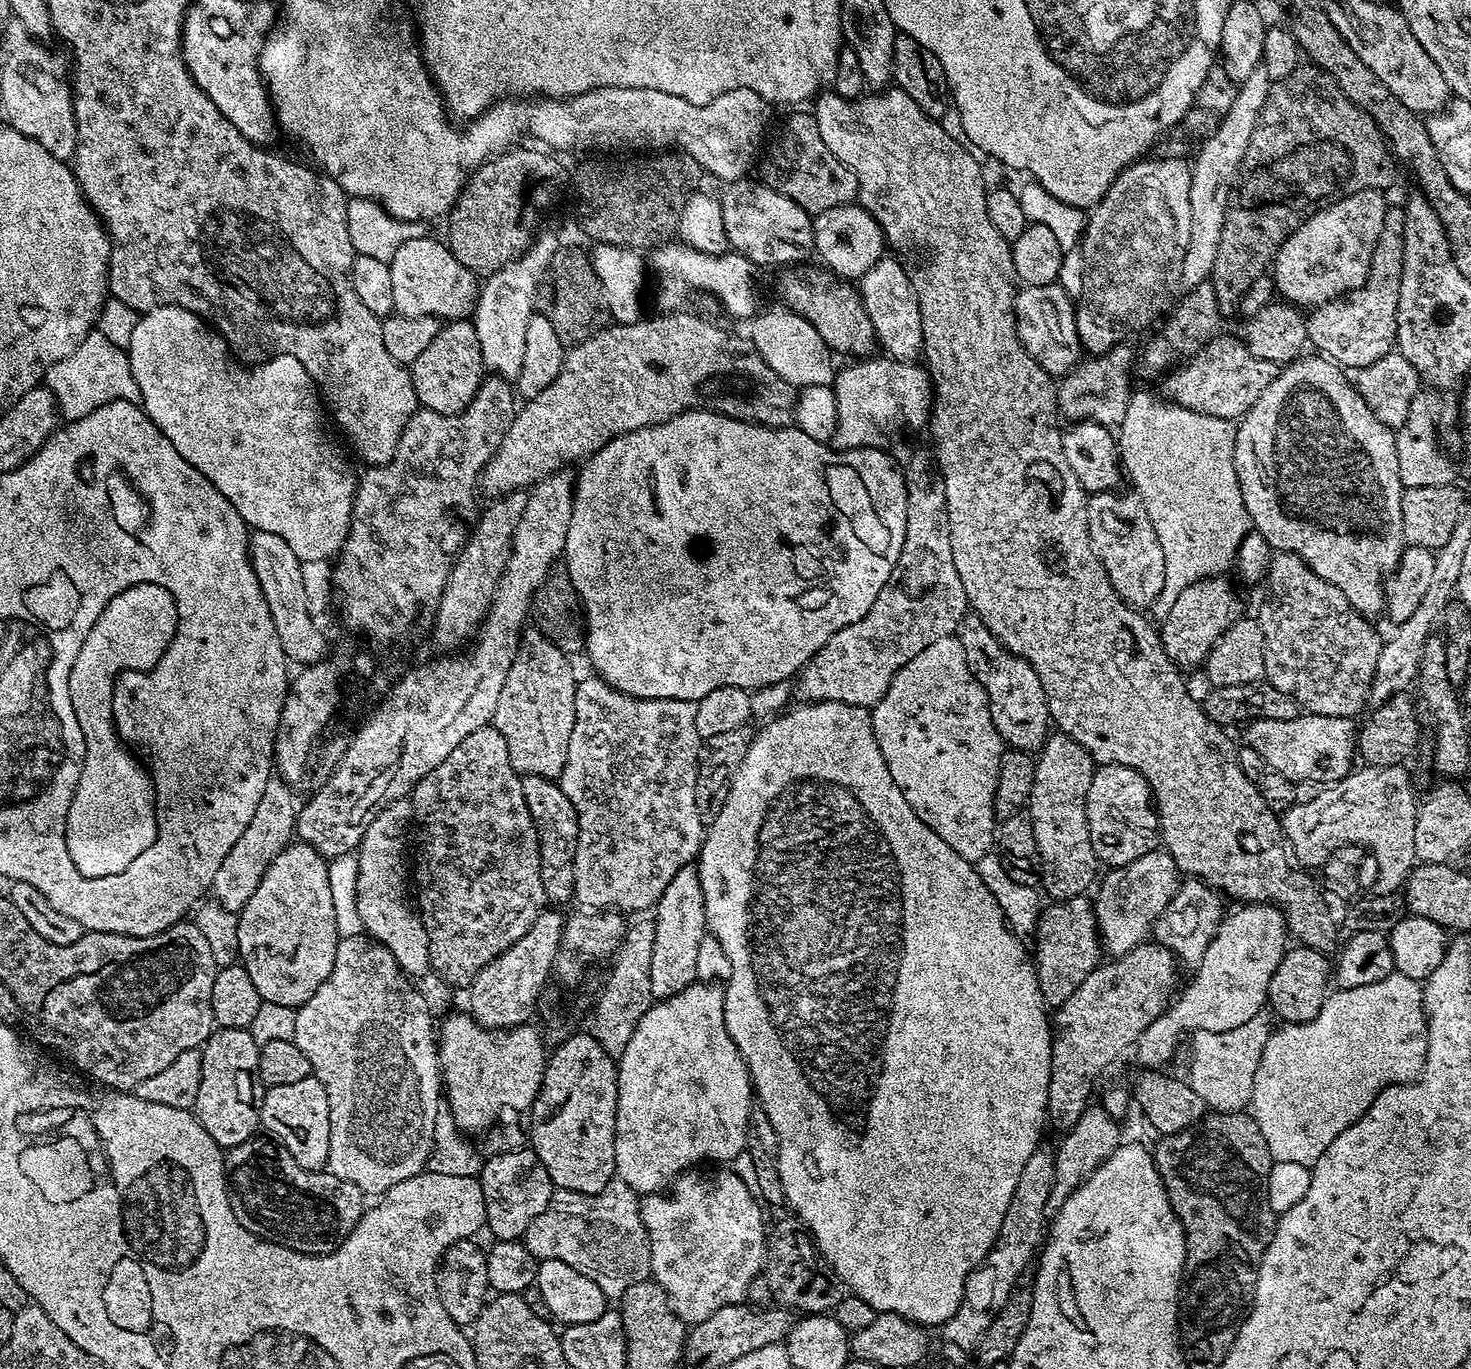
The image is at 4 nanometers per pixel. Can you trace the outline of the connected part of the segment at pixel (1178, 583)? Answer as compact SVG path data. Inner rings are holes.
M1133 391L1132 399L1128 401L1128 409L1124 415L1124 420L1118 426L1118 451L1120 454L1120 462L1125 473L1132 475L1131 487L1134 489L1135 495L1139 496L1140 501L1144 503L1146 514L1150 518L1150 522L1154 526L1154 534L1158 534L1158 543L1162 545L1162 558L1166 558L1166 582L1162 586L1162 594L1158 594L1158 598L1154 601L1154 609L1156 608L1157 617L1163 618L1168 613L1170 606L1174 606L1174 602L1178 602L1178 596L1182 594L1191 584L1197 583L1199 580L1211 580L1219 577L1228 567L1233 567L1234 561L1237 559L1237 552L1241 542L1247 538L1250 533L1250 521L1248 519L1248 511L1242 502L1242 490L1238 486L1238 474L1234 470L1234 442L1236 441L1236 424L1231 420L1222 420L1213 416L1198 414L1194 410L1186 410L1182 406L1165 402L1163 399L1151 396L1148 392Z

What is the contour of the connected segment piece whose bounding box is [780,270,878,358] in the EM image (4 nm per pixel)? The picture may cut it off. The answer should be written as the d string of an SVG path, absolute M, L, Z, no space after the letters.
M819 271L786 275L780 286L787 303L785 305L807 319L833 353L852 354L854 358L869 357L873 353L871 351L878 346L876 331L866 314L859 293L851 285L841 282L825 271Z

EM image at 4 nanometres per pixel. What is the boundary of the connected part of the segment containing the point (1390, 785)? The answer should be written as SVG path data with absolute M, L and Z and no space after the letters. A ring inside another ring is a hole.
M1402 764L1385 768L1357 767L1349 772L1346 779L1317 791L1320 793L1313 800L1301 799L1288 812L1283 813L1284 838L1295 863L1308 870L1316 870L1326 862L1326 858L1330 858L1334 850L1338 850L1338 846L1357 844L1378 858L1376 888L1384 894L1399 893L1408 880L1408 875L1418 863L1414 850L1414 822L1418 795L1416 796L1415 790L1412 789L1412 776L1408 770Z

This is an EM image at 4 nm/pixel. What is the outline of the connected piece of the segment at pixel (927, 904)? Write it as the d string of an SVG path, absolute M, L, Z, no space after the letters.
M800 702L795 706L789 707L775 720L767 721L761 727L764 729L753 735L750 750L746 758L742 758L742 766L738 774L734 774L732 785L726 794L726 802L720 807L719 812L711 817L712 824L710 820L704 843L700 846L698 867L708 928L711 935L716 936L718 942L722 942L722 950L726 950L726 958L730 958L730 974L726 987L723 989L726 1030L734 1046L740 1051L740 1057L746 1062L759 1107L763 1108L770 1118L774 1130L778 1130L778 1174L782 1178L782 1190L787 1207L790 1206L796 1211L793 1212L795 1219L803 1222L824 1261L836 1271L836 1277L840 1283L851 1295L862 1298L862 1302L870 1302L870 1306L878 1314L893 1312L912 1321L913 1324L943 1326L962 1302L966 1278L970 1278L970 1274L986 1258L986 1254L998 1238L998 1230L1002 1230L1002 1218L1006 1218L1010 1198L1014 1198L1014 1186L1018 1186L1018 1174L1022 1174L1030 1154L1034 1154L1034 1150L1041 1147L1040 1135L1043 1134L1044 1124L1046 1125L1048 1120L1048 1087L1052 1057L1050 1016L1049 1013L1044 1013L1046 1005L1040 993L1036 969L1030 959L1029 949L1027 952L1020 945L1023 944L1021 937L1009 928L998 902L991 896L976 873L975 863L962 858L962 854L950 850L950 846L946 846L946 842L942 842L942 838L938 838L938 834L934 834L934 830L930 830L930 826L926 826L926 822L922 822L922 818L918 818L914 810L910 810L910 802L906 802L906 798L902 798L902 790L894 786L894 778L890 778L890 766L886 766L886 758L882 758L882 750L878 750L878 742L874 738L869 709L850 706L842 702L818 702L817 704Z

